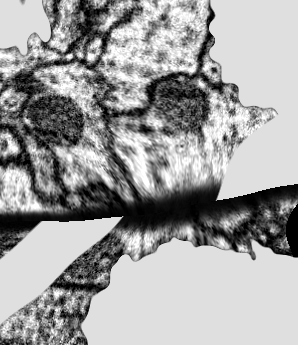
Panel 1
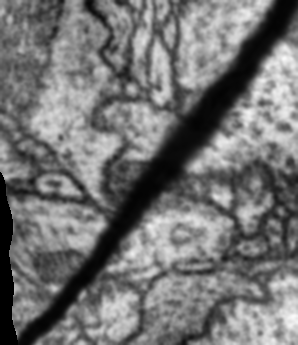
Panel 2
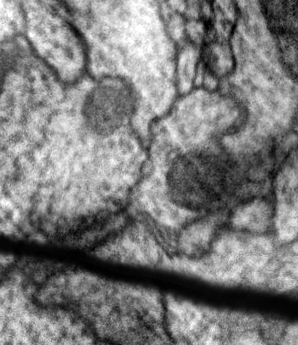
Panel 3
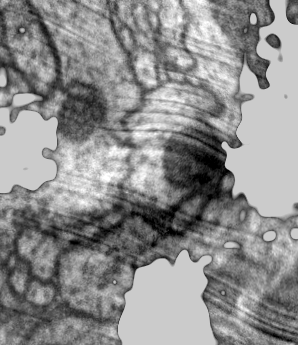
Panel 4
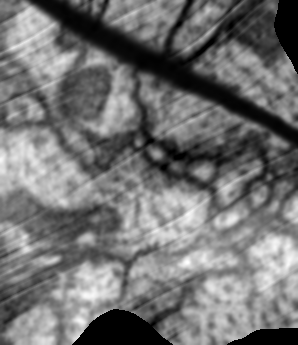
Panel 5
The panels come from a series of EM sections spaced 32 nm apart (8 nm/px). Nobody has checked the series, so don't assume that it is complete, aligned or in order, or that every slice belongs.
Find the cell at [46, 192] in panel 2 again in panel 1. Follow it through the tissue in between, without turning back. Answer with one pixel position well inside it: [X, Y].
[5, 146]

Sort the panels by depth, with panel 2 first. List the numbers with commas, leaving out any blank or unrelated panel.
2, 5, 4, 3, 1

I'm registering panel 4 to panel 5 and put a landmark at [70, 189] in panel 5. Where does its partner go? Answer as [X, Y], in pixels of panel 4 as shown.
[194, 253]

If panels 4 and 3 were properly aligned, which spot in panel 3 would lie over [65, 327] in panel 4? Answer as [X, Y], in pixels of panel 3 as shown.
[80, 278]

